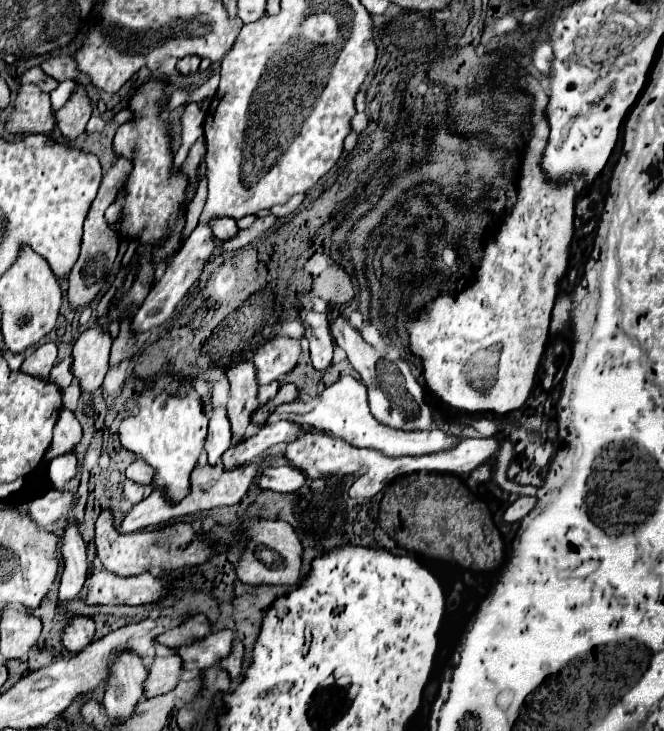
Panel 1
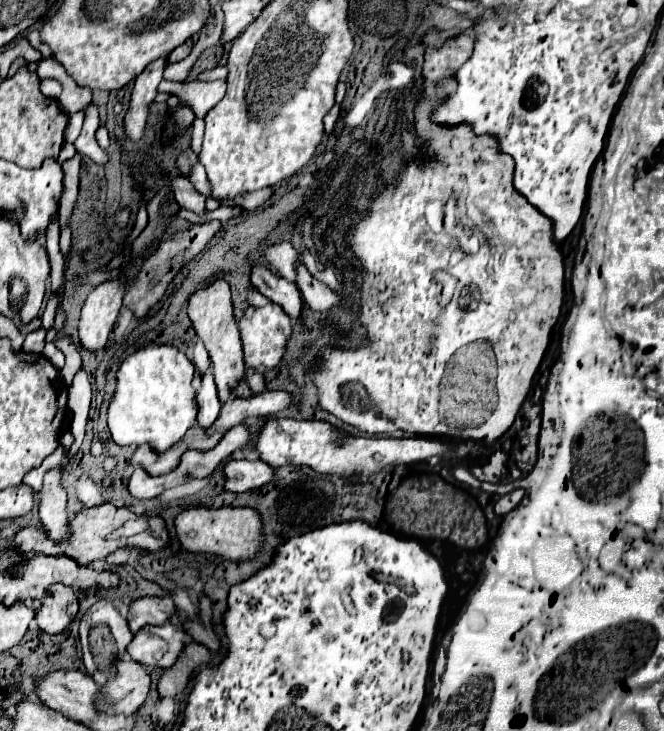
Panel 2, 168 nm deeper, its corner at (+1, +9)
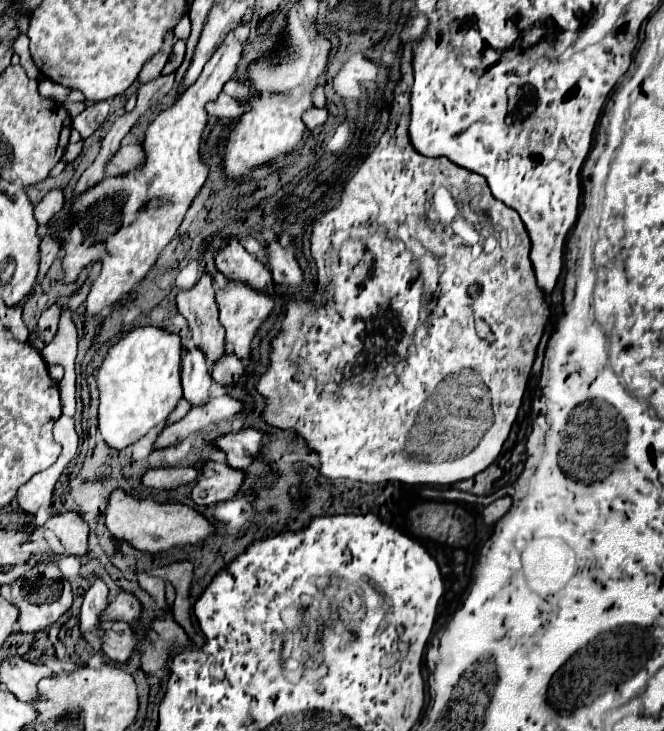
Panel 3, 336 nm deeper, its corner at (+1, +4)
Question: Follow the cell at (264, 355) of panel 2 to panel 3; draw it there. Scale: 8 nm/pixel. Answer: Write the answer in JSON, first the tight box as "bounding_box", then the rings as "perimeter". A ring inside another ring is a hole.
{"bounding_box":[215,279,273,363],"perimeter":[[[227,279],[225,285],[217,287],[215,297],[217,297],[217,305],[219,305],[221,325],[225,327],[227,349],[233,351],[241,361],[247,363],[247,359],[249,359],[249,345],[253,341],[253,335],[257,333],[257,327],[261,327],[261,323],[269,317],[269,313],[273,309],[273,297],[265,295],[263,291],[257,291],[257,289],[249,287],[243,281],[235,281],[235,279]]]}

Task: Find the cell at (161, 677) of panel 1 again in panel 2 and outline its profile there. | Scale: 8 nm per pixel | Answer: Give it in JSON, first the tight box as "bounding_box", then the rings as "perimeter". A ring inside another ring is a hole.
{"bounding_box":[99,660,151,714],"perimeter":[[[135,660],[119,662],[115,668],[117,678],[101,688],[99,708],[111,714],[133,714],[151,690],[151,672]]]}

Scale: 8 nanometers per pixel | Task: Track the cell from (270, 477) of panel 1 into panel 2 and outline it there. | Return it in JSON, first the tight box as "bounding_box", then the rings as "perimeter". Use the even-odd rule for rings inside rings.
{"bounding_box":[223,460,275,492],"perimeter":[[[229,460],[223,468],[227,482],[225,488],[231,492],[247,492],[265,486],[275,478],[275,470],[263,460]]]}

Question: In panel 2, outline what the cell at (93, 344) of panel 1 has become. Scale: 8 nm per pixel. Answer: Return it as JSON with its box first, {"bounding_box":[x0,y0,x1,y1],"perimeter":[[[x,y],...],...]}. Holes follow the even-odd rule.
{"bounding_box":[79,280,123,352],"perimeter":[[[109,280],[97,286],[85,300],[79,320],[79,340],[85,350],[99,352],[105,348],[121,308],[123,292],[123,280]]]}

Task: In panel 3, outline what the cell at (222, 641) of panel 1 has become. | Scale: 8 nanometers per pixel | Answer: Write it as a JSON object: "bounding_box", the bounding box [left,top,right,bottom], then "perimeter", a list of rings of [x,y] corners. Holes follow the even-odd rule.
{"bounding_box":[99,621,139,661],"perimeter":[[[101,621],[99,629],[103,631],[101,651],[111,661],[127,661],[133,653],[135,643],[139,643],[139,637],[131,631],[131,625],[125,621]]]}

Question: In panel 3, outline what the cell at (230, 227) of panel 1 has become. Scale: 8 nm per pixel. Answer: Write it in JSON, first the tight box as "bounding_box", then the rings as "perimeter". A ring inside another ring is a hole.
{"bounding_box":[105,145,143,177],"perimeter":[[[125,145],[119,147],[117,153],[111,157],[111,161],[105,167],[107,177],[117,177],[119,173],[127,173],[127,169],[133,169],[135,165],[143,163],[143,151],[139,145]]]}

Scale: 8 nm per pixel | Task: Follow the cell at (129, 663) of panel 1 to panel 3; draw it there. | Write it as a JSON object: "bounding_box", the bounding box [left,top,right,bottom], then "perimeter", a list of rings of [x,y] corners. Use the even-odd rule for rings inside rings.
{"bounding_box":[81,577,107,637],"perimeter":[[[93,577],[89,579],[89,589],[83,597],[83,607],[81,607],[81,625],[87,627],[95,637],[99,637],[99,613],[105,609],[107,605],[107,587],[101,581],[101,577]]]}

